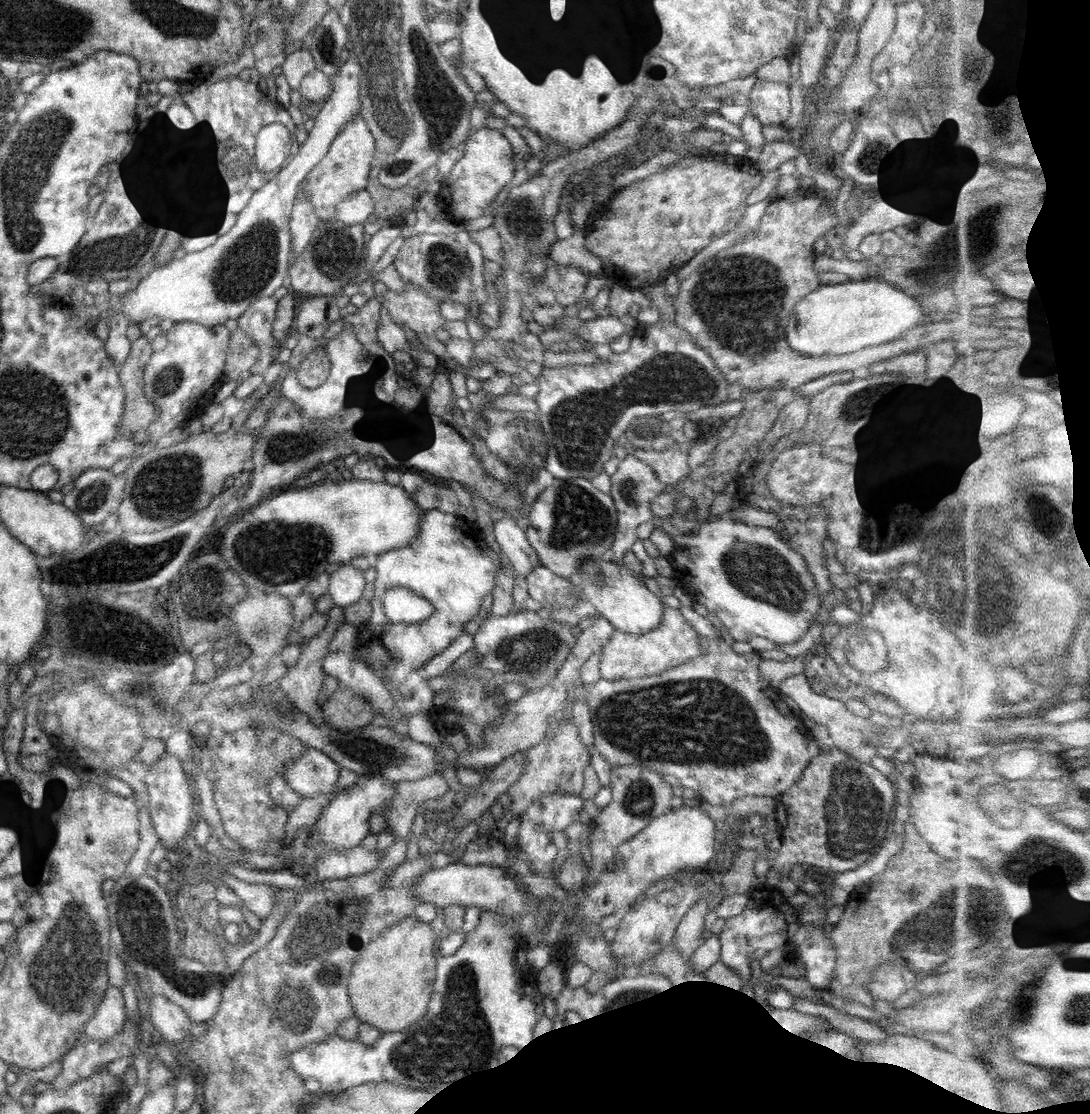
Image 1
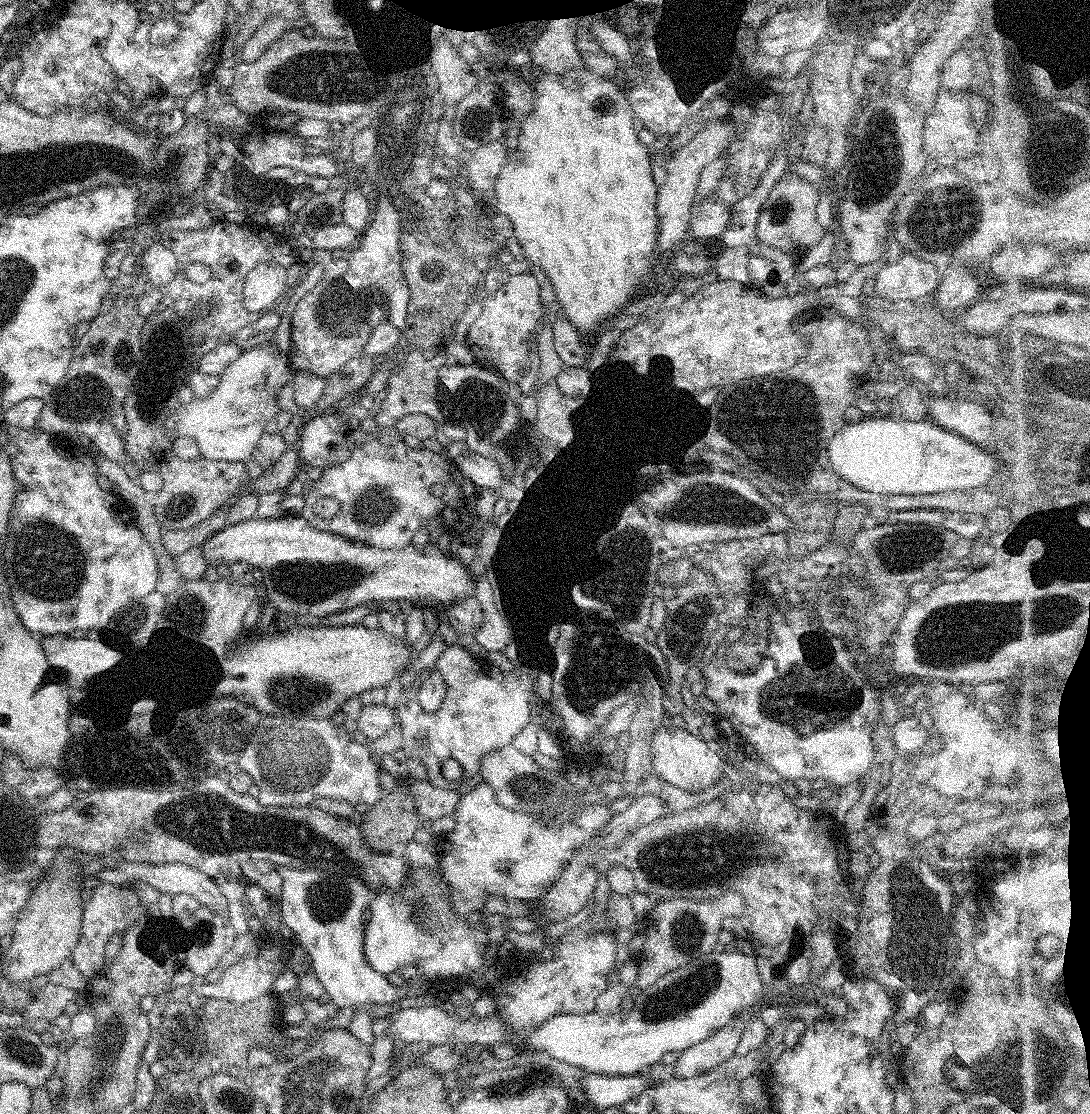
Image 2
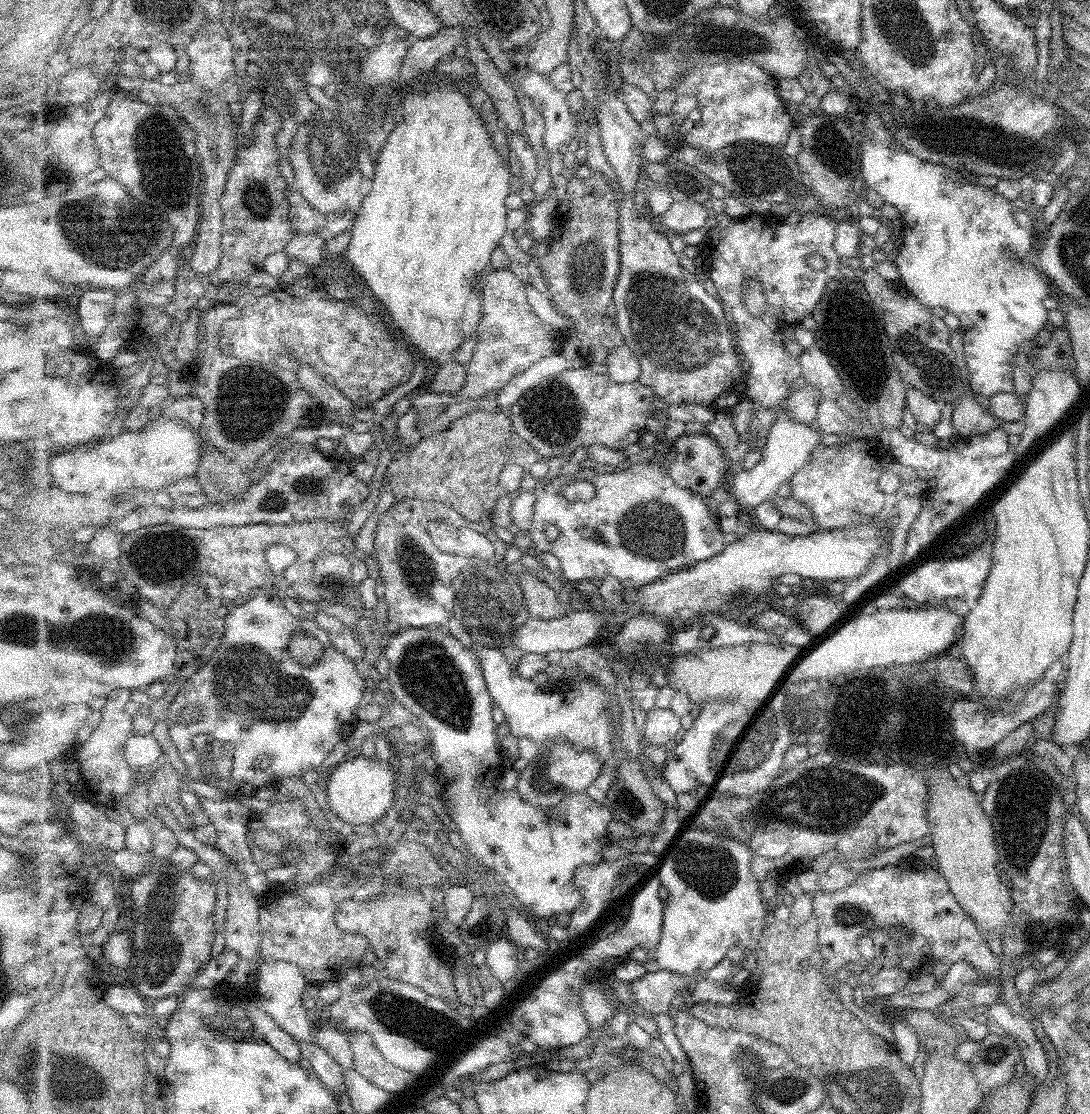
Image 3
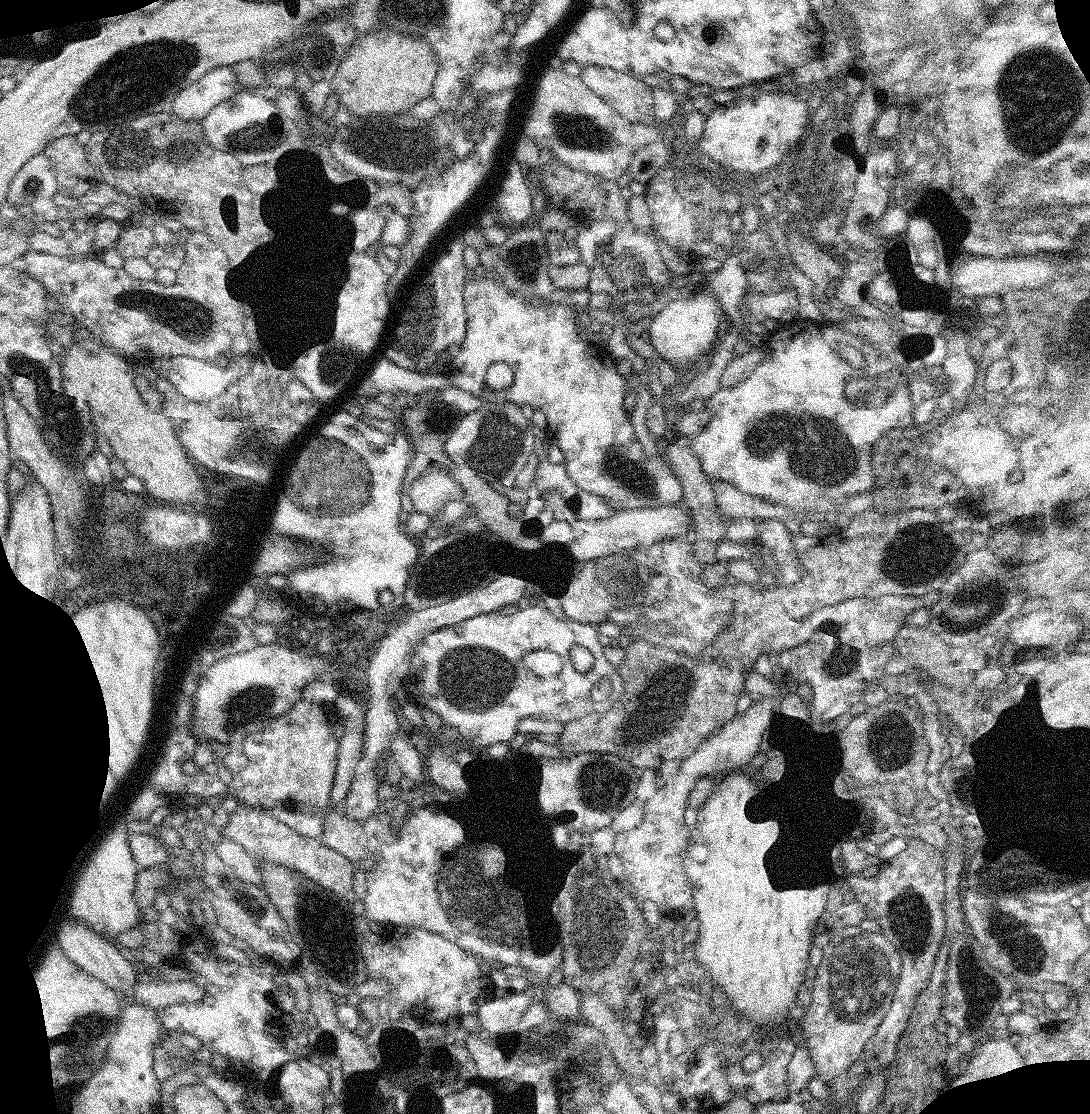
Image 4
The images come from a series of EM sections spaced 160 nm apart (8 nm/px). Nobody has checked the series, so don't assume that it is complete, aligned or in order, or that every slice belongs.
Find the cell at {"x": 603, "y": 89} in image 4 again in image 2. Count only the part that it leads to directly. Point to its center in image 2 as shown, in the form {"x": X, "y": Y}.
{"x": 721, "y": 1046}

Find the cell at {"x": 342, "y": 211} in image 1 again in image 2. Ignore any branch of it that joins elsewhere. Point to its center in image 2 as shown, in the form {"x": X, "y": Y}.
{"x": 384, "y": 337}

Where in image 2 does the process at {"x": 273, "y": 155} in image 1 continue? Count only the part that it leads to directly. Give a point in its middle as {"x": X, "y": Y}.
{"x": 264, "y": 284}

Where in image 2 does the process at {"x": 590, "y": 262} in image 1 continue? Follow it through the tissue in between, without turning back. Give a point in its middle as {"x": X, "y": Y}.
{"x": 576, "y": 382}

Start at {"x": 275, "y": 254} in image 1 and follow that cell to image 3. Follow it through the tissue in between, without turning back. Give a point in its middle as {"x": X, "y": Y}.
{"x": 790, "y": 445}

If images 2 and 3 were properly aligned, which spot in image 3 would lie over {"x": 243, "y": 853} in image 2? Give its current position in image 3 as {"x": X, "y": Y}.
{"x": 789, "y": 833}

